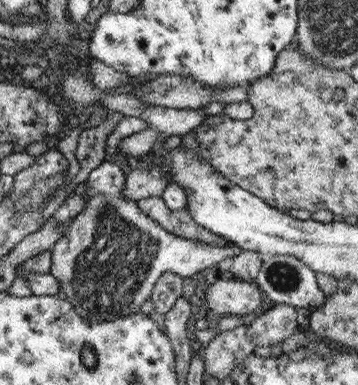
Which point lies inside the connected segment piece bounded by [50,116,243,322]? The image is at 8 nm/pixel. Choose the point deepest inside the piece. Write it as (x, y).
(107, 262)

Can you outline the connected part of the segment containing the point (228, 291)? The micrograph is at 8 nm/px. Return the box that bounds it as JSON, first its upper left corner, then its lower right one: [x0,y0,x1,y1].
[204,279,262,317]

